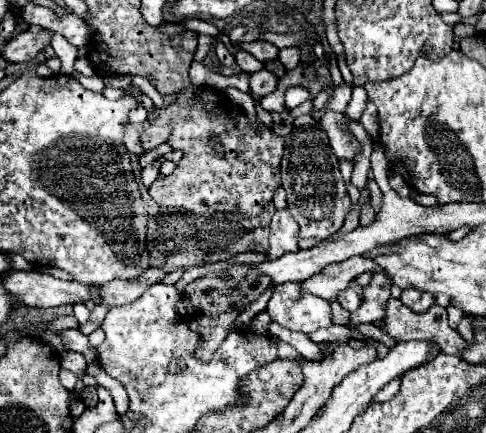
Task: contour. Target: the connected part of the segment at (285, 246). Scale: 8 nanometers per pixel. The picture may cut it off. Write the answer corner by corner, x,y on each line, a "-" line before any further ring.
281,208
275,210
273,218
271,218
271,234
269,234
269,258
279,258
285,252
297,252
297,236
299,232
299,224
295,222
295,218
291,216
289,208

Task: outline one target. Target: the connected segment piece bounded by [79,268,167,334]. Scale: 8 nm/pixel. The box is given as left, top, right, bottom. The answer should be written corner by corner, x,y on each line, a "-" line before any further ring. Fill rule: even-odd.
147,268
139,278
133,278
133,280
111,280
101,290
101,304
97,304
91,310
91,318
85,324
81,324
79,330
83,334
91,334
93,330
97,330
101,326
105,314
113,306
121,306
121,304
137,300
151,284
161,282
165,274
167,272
163,268

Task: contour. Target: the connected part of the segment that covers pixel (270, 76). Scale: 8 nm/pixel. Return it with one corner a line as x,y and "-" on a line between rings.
267,68
251,74
251,92
255,96
265,96
269,92
273,92
277,86
277,76
273,72
269,72

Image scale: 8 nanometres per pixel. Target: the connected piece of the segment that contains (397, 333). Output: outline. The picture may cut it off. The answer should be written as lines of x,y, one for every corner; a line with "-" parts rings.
389,298
385,310
387,314
383,318
385,322
383,332
393,336
395,340
429,338
441,346
441,352
455,356
461,356
469,346
461,338
461,334
447,324
447,310
439,304
435,304
425,314
417,314
411,312
407,306
403,306
401,300

